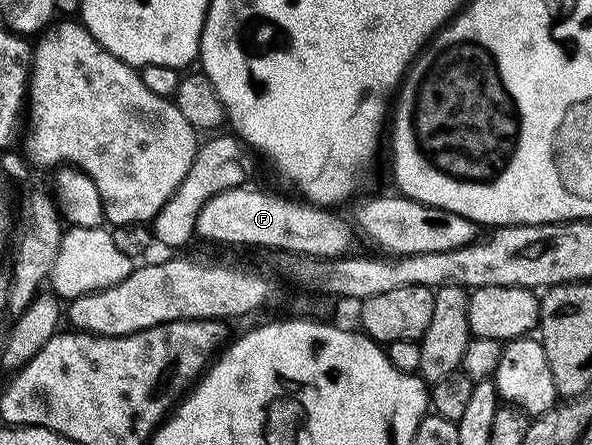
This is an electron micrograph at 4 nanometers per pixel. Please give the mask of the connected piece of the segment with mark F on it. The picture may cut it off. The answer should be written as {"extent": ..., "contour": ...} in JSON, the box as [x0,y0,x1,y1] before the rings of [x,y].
{"extent":[196,185,356,260],"contour":[[[249,185],[237,186],[231,190],[220,192],[212,196],[200,208],[196,220],[196,234],[206,242],[219,242],[222,246],[263,246],[266,250],[287,250],[290,256],[304,256],[308,254],[314,260],[331,260],[351,253],[356,239],[355,229],[347,226],[329,209],[309,204],[300,200],[292,202],[281,198],[278,194],[269,194],[266,190],[250,190]]]}

